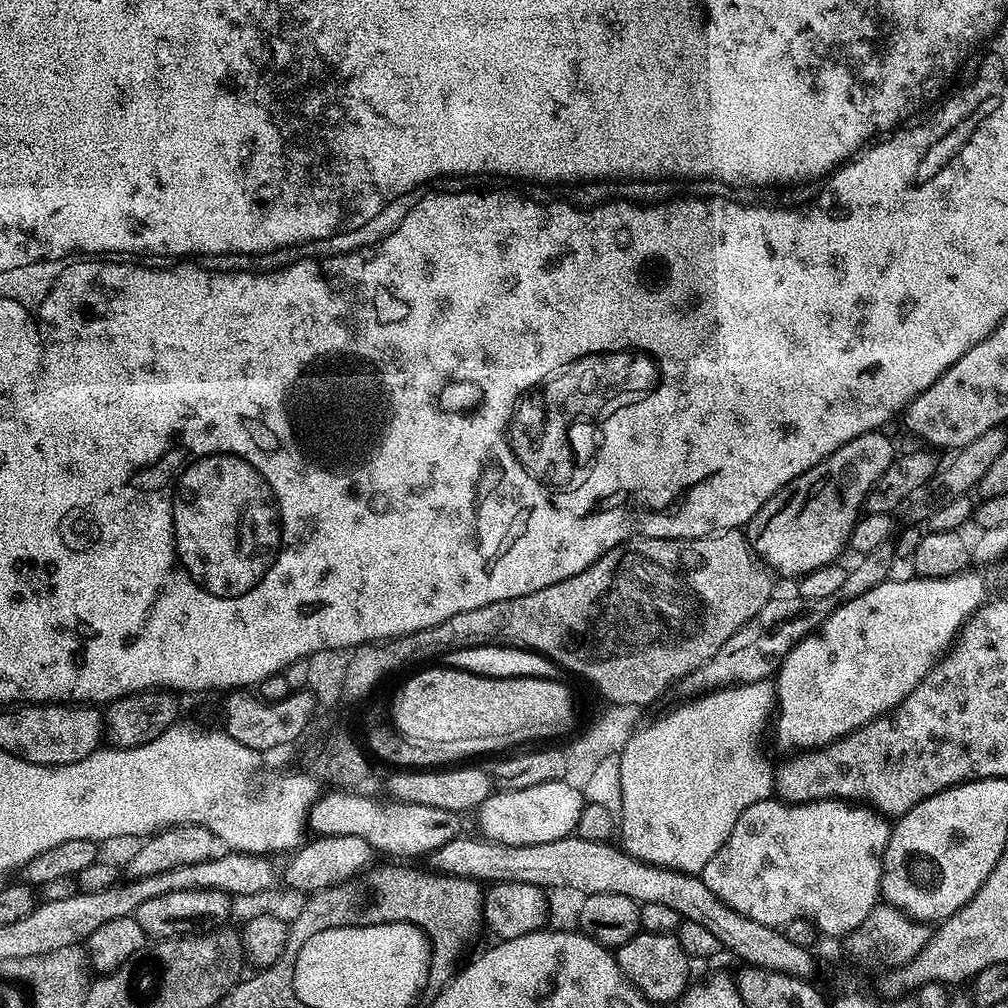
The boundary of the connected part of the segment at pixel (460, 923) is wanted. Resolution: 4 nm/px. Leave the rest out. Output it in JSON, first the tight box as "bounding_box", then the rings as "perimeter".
{"bounding_box":[367,862,484,984],"perimeter":[[[400,862],[384,863],[388,864],[377,863],[367,873],[368,884],[376,895],[375,919],[380,922],[412,923],[420,928],[432,946],[428,984],[448,984],[465,959],[464,944],[470,943],[479,934],[480,928],[482,932],[484,892],[481,885],[462,876],[450,876],[435,870],[423,872],[420,868],[403,868]]]}

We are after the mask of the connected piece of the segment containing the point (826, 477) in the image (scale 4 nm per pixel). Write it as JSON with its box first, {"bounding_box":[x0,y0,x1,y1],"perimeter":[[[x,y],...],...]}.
{"bounding_box":[746,431,898,577],"perimeter":[[[883,431],[867,432],[834,450],[818,466],[803,472],[798,478],[790,481],[778,494],[771,496],[754,514],[754,518],[746,525],[746,535],[752,551],[777,577],[805,576],[810,570],[818,570],[818,566],[839,561],[840,551],[852,539],[852,528],[862,515],[870,490],[882,474],[886,474],[888,467],[898,455],[898,448],[892,445],[888,436],[883,436]]]}

